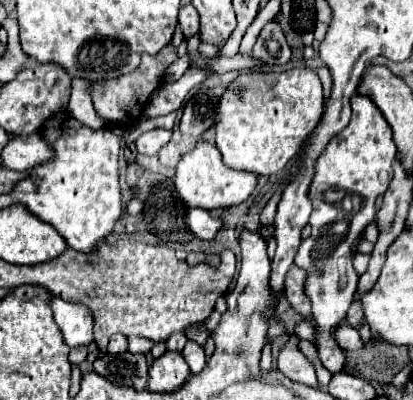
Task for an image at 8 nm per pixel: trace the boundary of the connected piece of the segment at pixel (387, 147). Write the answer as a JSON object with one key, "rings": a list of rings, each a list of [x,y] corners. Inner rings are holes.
{"rings":[[[361,94],[351,98],[351,122],[335,134],[317,158],[315,176],[309,186],[313,212],[309,218],[311,238],[303,240],[295,256],[295,264],[307,272],[305,294],[311,300],[311,316],[315,322],[315,344],[323,366],[337,374],[343,370],[343,350],[333,340],[335,328],[345,320],[353,294],[357,290],[357,272],[353,268],[351,244],[375,218],[375,200],[389,188],[393,178],[393,160],[397,148],[391,138],[391,128],[381,110]]]}

